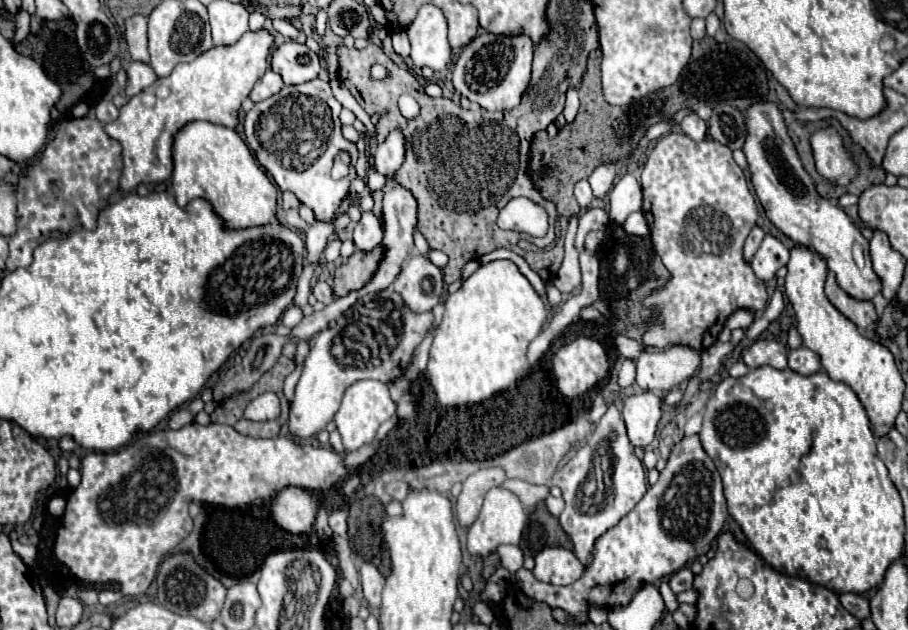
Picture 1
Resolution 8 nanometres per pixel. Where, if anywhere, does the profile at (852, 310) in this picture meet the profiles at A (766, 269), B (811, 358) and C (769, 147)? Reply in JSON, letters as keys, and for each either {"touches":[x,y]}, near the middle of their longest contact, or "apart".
{"A":"apart","B":"apart","C":{"touches":[845,290]}}

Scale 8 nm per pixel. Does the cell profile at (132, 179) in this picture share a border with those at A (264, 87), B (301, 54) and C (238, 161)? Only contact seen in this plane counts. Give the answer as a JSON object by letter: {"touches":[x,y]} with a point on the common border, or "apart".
{"A":{"touches":[257,81]},"B":{"touches":[270,55]},"C":{"touches":[182,128]}}

